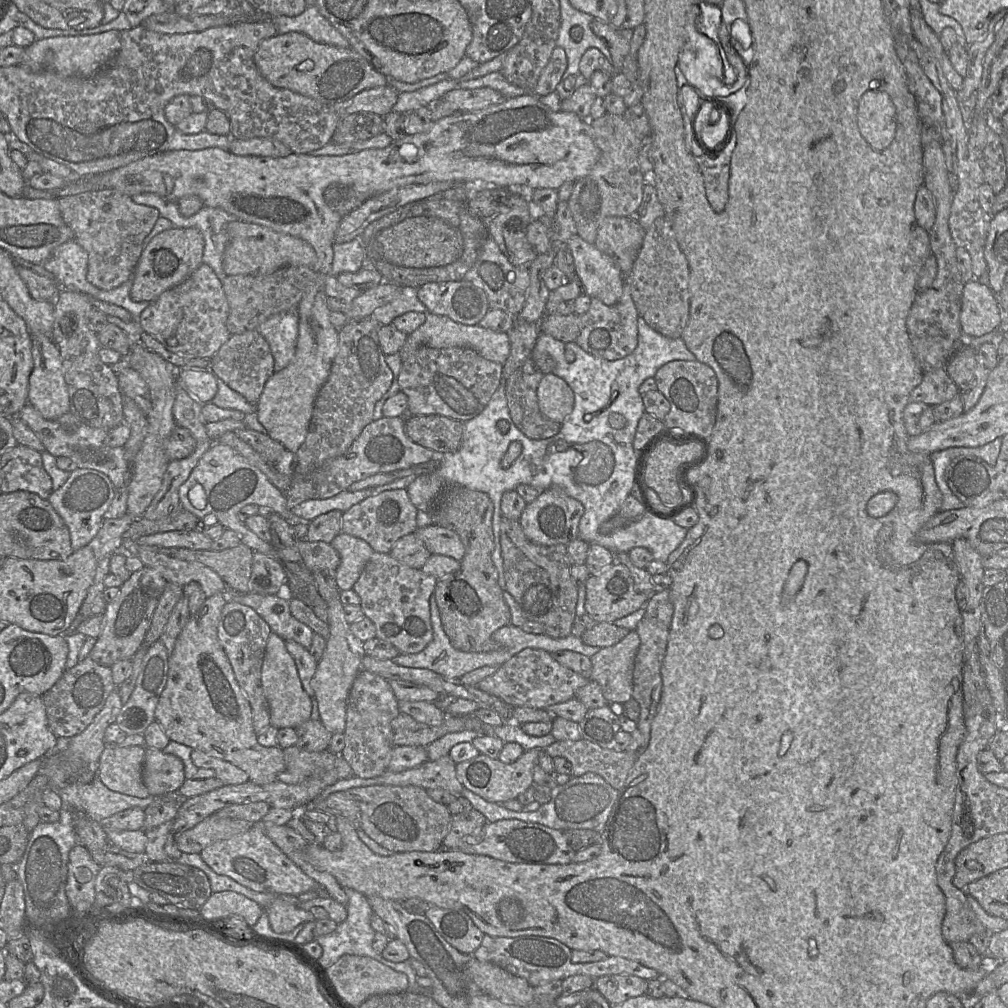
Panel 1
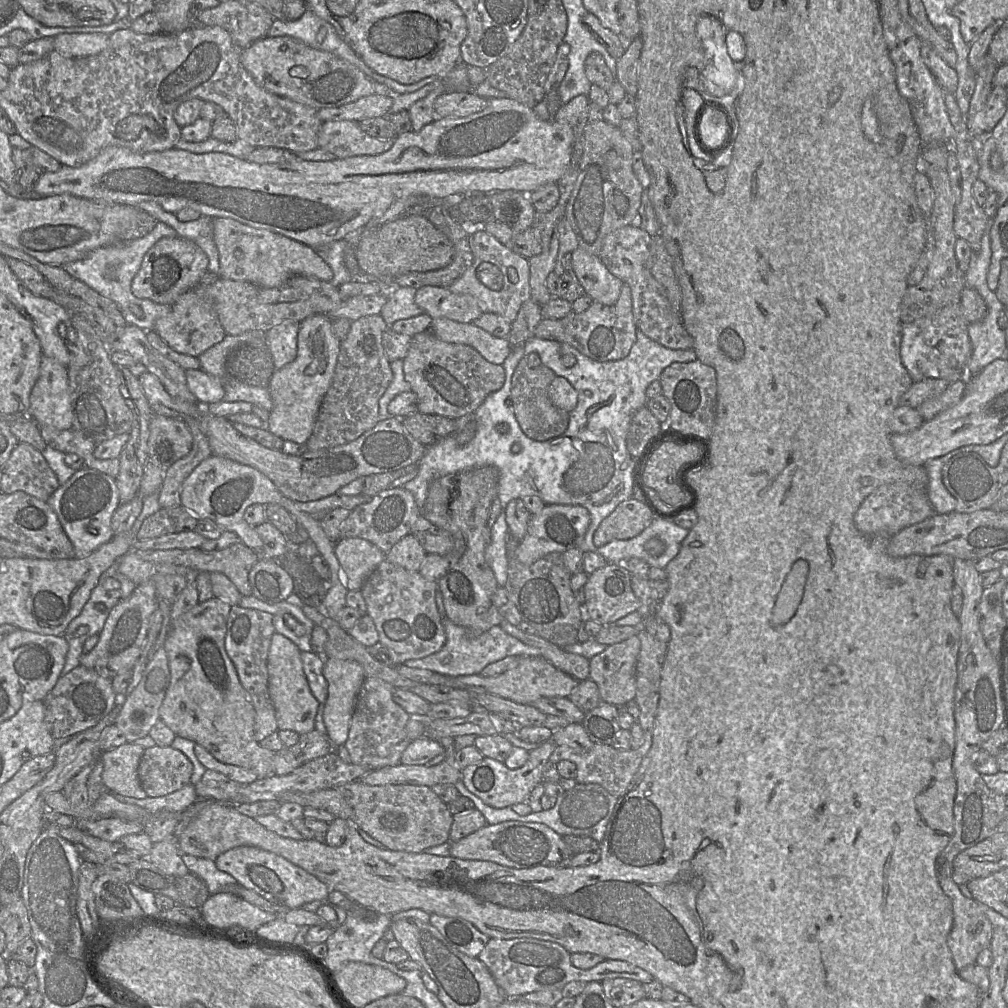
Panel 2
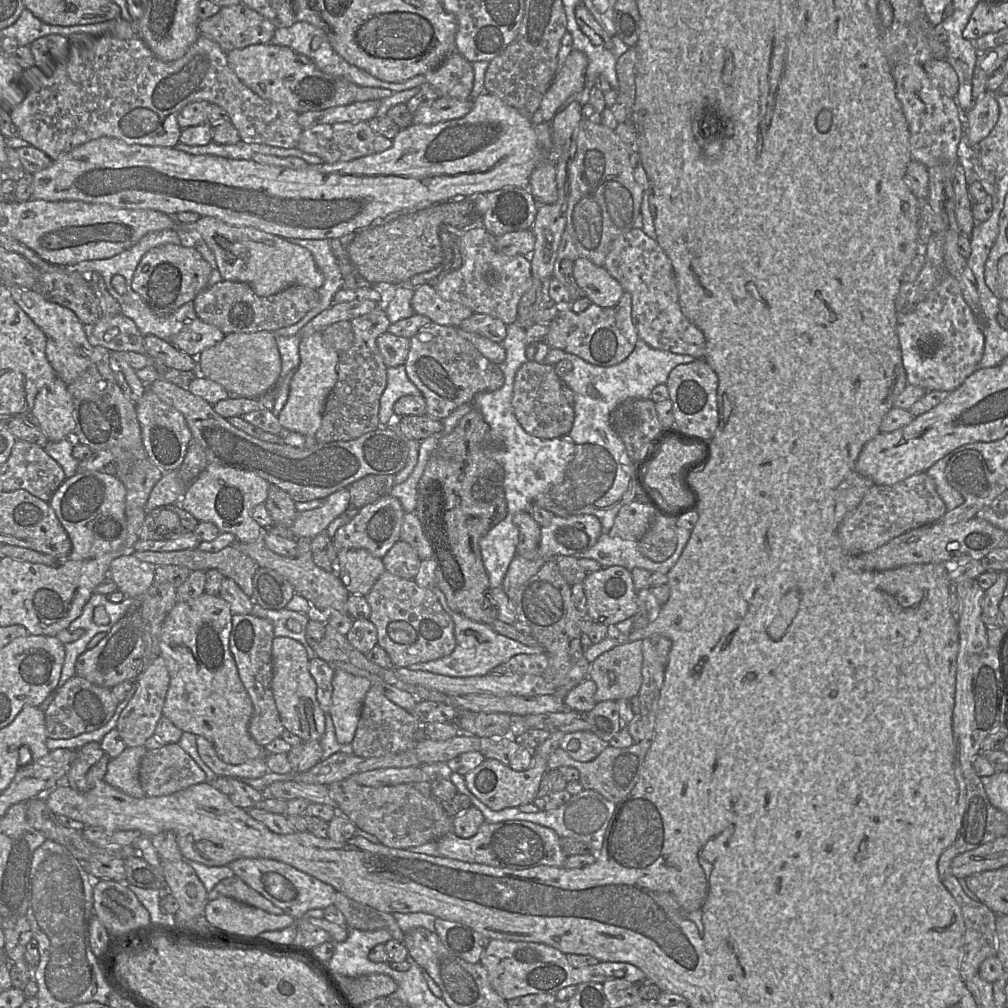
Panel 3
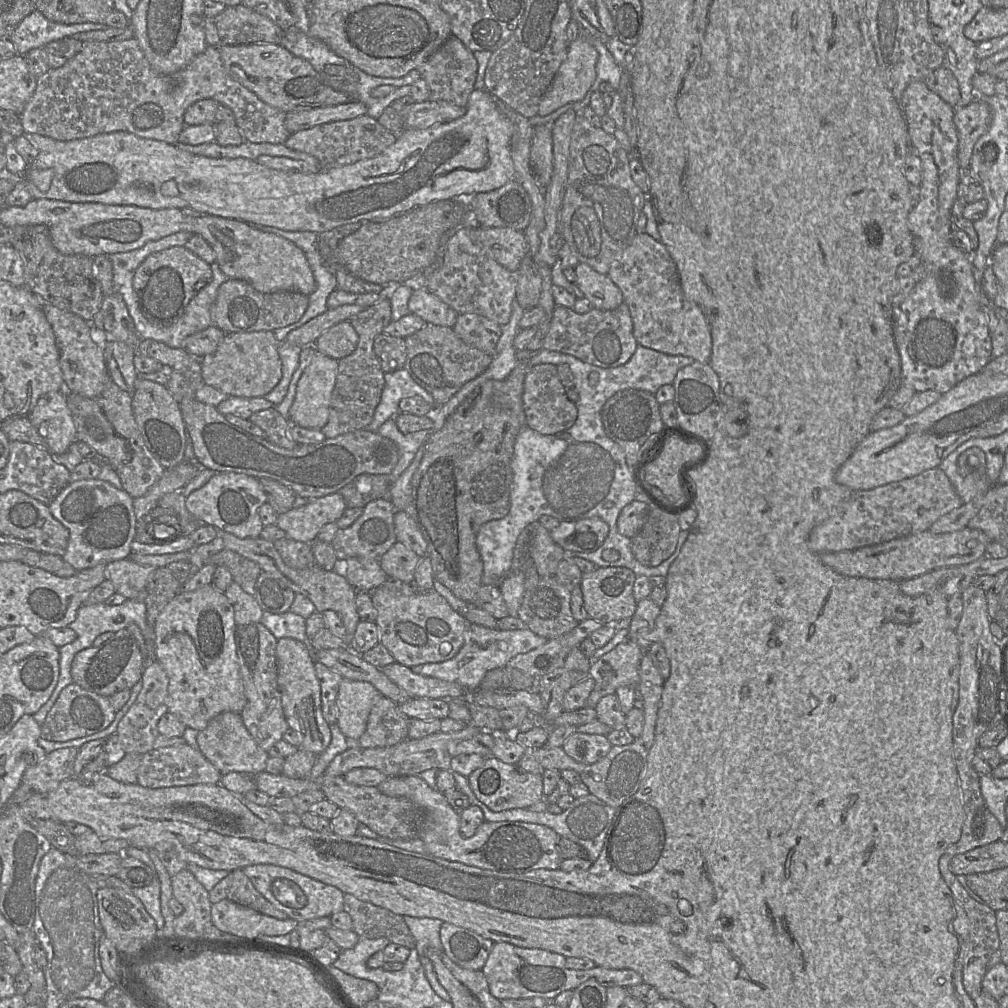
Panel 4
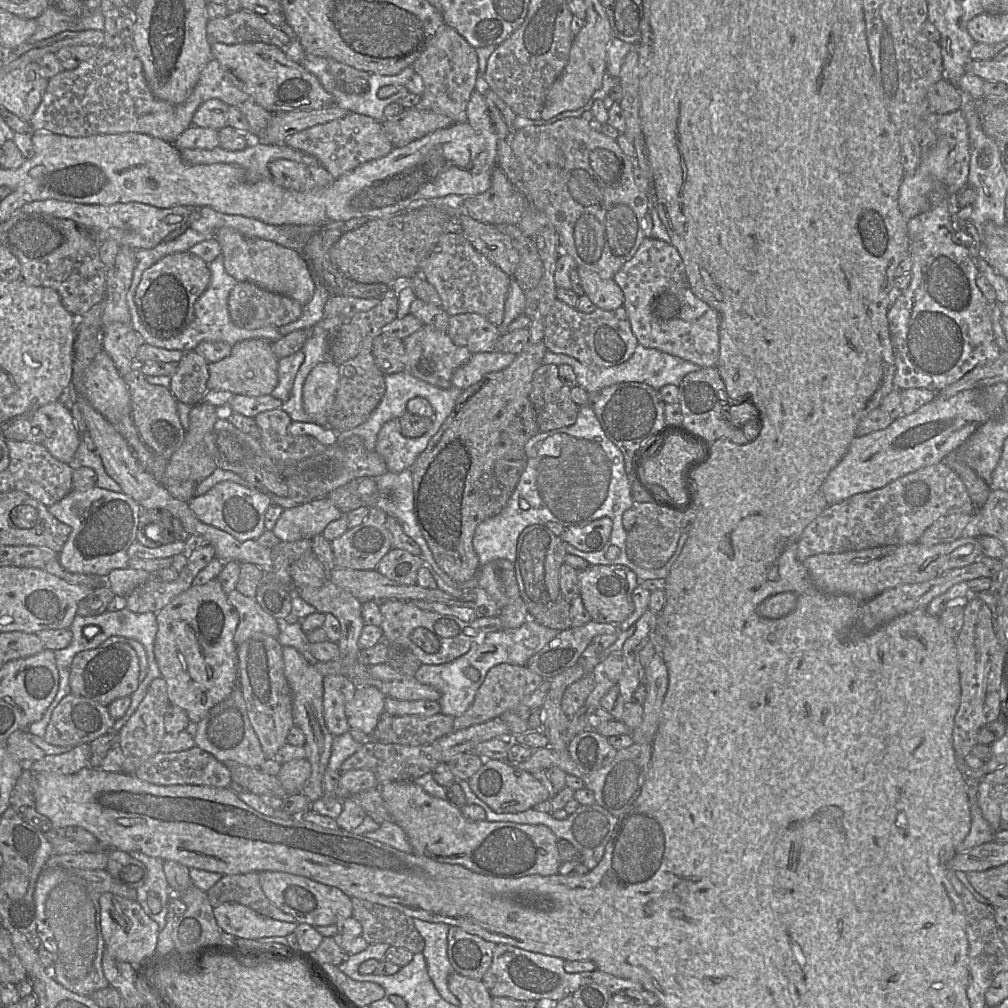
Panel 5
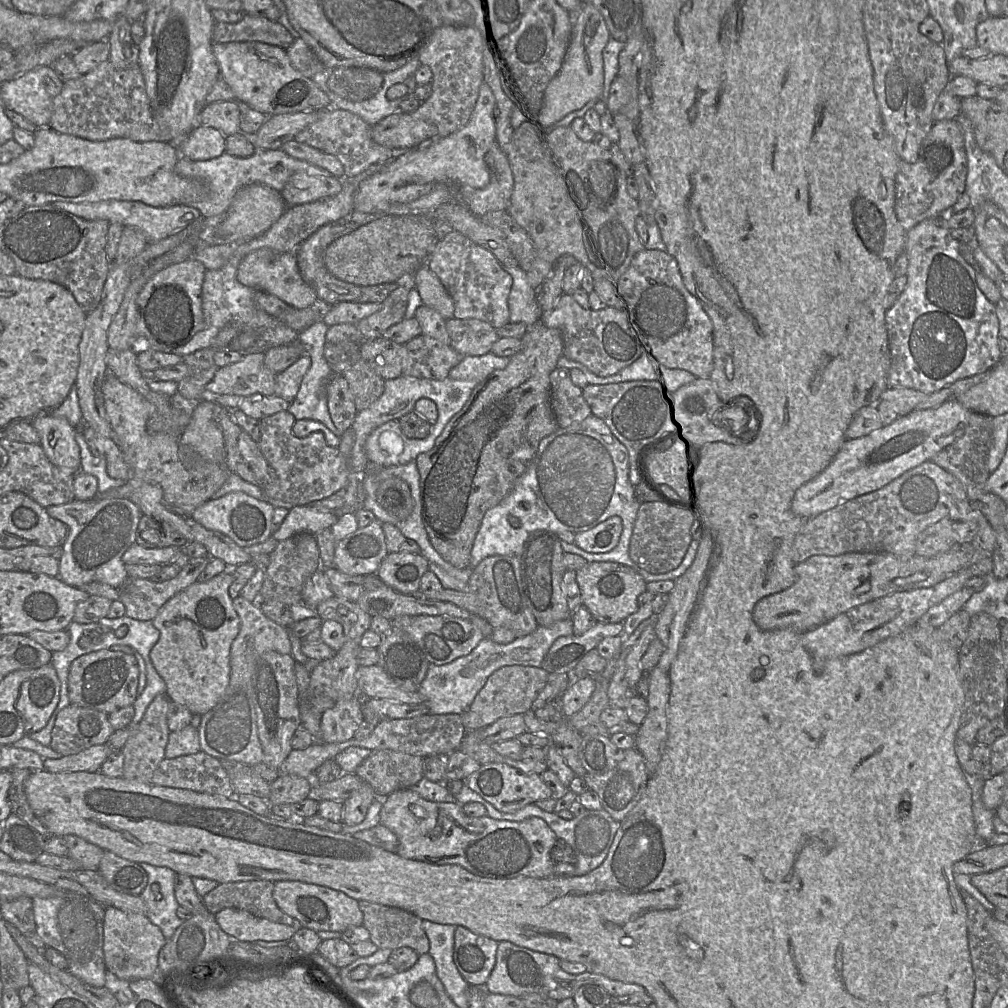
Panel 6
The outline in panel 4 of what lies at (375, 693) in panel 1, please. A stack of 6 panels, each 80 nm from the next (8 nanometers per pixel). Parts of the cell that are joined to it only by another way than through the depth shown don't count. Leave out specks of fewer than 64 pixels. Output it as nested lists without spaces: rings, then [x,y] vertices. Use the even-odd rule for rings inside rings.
[[[380,695],[370,711],[365,732],[358,738],[359,746],[388,747],[407,739],[410,720],[397,703]]]

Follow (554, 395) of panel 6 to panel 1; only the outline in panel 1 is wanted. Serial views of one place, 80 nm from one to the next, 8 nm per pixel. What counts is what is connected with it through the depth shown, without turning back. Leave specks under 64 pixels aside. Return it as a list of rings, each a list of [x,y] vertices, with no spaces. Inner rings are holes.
[[[516,370],[506,380],[506,399],[515,426],[528,438],[542,440],[555,436],[561,424],[547,419],[539,409],[537,388],[544,374]]]

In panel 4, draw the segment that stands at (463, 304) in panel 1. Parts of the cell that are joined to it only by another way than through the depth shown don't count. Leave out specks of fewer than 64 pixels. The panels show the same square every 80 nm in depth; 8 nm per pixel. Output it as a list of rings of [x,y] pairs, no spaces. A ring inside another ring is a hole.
[[[424,285],[414,287],[408,301],[408,309],[411,314],[419,316],[428,324],[451,328],[455,325],[459,315]]]

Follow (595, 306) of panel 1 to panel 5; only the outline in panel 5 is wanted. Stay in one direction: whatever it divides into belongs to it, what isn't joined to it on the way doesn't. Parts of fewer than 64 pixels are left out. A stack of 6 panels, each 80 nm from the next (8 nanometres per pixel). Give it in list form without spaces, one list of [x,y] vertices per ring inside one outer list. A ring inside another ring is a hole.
[[[559,299],[554,301],[545,318],[543,342],[553,353],[565,354],[599,368],[628,361],[639,345],[623,306],[616,310],[597,308],[591,313],[583,313]]]

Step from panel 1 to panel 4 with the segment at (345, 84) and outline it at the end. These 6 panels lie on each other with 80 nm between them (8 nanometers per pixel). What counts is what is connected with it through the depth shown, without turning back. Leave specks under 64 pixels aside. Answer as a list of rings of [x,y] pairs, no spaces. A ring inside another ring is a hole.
[[[242,44],[218,47],[230,77],[266,104],[287,112],[345,104],[351,98],[327,85],[313,66],[280,44]]]

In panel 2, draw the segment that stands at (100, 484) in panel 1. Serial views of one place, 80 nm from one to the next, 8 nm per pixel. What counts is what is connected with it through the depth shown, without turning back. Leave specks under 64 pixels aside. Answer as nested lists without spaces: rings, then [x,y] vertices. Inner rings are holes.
[[[84,466],[78,469],[68,481],[60,485],[46,502],[56,513],[73,544],[75,558],[87,557],[113,538],[111,520],[120,505],[116,478]]]

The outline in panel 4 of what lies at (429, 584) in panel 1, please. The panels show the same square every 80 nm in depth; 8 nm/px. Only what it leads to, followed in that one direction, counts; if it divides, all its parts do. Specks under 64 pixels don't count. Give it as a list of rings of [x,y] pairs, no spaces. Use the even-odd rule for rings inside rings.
[[[379,586],[371,592],[371,599],[377,611],[375,623],[379,642],[392,654],[395,662],[410,668],[425,663],[444,662],[456,656],[462,648],[464,631],[470,622],[454,611],[434,590],[403,595]]]

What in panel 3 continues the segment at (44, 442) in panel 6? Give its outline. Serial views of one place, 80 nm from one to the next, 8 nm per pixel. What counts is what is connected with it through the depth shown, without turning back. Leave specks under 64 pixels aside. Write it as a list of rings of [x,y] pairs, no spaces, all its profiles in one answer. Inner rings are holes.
[[[57,377],[42,387],[35,397],[30,417],[38,423],[48,441],[73,437],[74,410],[67,384]]]

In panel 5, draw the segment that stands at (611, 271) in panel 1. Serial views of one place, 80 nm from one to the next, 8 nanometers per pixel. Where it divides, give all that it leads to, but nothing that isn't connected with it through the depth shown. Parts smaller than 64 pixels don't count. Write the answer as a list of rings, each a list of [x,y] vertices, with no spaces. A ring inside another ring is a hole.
[[[577,268],[585,295],[602,310],[616,310],[624,305],[624,294],[612,279],[603,279],[596,273]]]

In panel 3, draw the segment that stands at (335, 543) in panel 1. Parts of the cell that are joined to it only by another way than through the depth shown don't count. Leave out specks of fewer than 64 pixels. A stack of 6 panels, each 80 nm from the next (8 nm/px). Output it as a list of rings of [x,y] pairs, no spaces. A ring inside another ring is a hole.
[[[365,549],[338,551],[336,572],[350,594],[366,596],[385,571],[382,559]]]

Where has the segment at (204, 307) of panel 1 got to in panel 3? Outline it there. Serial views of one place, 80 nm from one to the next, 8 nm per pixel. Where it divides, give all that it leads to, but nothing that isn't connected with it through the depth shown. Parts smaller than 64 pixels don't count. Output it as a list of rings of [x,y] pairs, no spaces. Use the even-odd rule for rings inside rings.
[[[197,317],[185,324],[181,331],[172,337],[171,343],[179,350],[197,358],[205,349],[220,343],[224,336],[218,327]]]

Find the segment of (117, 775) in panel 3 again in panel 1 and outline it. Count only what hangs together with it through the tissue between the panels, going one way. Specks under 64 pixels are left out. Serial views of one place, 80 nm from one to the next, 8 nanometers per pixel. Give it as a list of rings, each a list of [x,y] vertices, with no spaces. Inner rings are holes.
[[[106,745],[99,759],[99,779],[115,792],[147,798],[150,794],[142,778],[145,750],[143,746]]]

